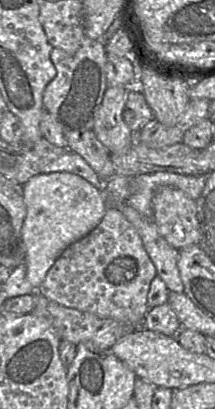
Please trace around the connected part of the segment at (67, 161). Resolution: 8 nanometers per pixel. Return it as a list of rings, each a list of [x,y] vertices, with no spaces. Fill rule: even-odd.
[[[68,150],[56,160],[46,165],[41,173],[69,172],[76,174],[100,191],[106,190],[106,181],[102,179],[91,166],[77,153]]]

